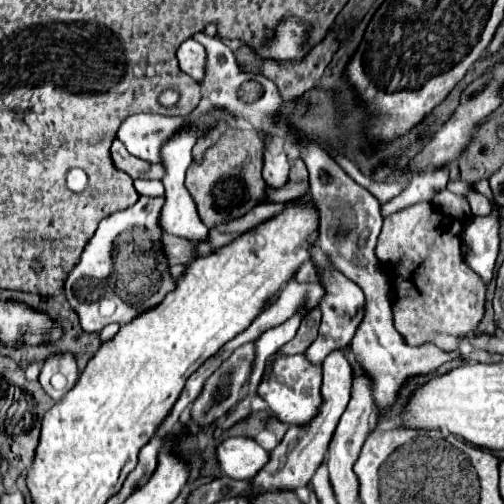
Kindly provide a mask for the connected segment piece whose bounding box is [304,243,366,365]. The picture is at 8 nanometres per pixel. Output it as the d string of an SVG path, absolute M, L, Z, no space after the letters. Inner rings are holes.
M314 243L314 247L310 247L310 261L312 261L314 267L316 267L316 273L318 273L318 277L320 277L318 283L322 285L322 289L326 291L326 295L324 295L324 297L320 299L320 303L318 303L318 309L322 311L322 323L320 323L318 337L316 337L316 341L304 351L304 355L306 355L306 359L308 359L310 363L320 365L332 351L342 349L342 347L346 347L346 345L352 341L354 331L356 331L358 323L362 321L366 299L364 299L362 289L360 289L356 283L352 283L350 279L346 279L346 275L342 275L342 271L338 271L338 269L334 267L334 263L330 261L330 257L328 257L316 243Z

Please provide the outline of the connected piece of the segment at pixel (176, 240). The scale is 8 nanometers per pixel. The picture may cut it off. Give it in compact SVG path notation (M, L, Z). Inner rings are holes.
M166 235L164 239L164 249L166 249L166 255L170 257L170 263L176 265L190 265L198 253L194 251L194 241L188 241L188 239L182 239L178 235Z

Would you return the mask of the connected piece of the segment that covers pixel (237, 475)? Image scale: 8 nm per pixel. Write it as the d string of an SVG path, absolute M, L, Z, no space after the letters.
M230 437L220 443L216 457L224 475L232 479L252 479L268 463L270 453L250 437Z

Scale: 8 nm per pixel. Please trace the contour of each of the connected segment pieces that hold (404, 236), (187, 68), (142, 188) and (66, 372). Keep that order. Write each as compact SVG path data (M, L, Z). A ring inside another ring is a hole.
M416 203L384 219L376 255L380 263L392 271L394 327L408 345L416 347L422 343L434 343L442 351L456 351L462 339L472 335L484 317L486 283L482 283L482 277L462 261L462 227L460 221L444 215L432 203Z
M186 39L178 51L176 51L176 59L180 69L194 77L198 83L204 79L204 71L206 71L206 49L194 41L194 39Z
M136 179L134 187L140 195L146 197L164 197L164 187L162 181L148 181L148 179Z
M64 351L46 357L38 381L54 401L60 401L60 397L64 397L76 385L78 377L80 373L74 355L70 351Z

